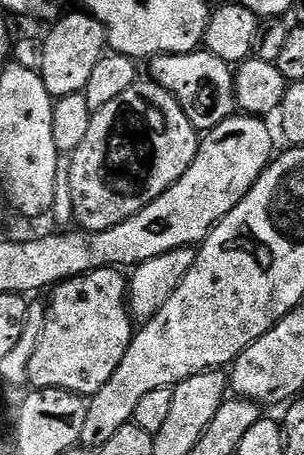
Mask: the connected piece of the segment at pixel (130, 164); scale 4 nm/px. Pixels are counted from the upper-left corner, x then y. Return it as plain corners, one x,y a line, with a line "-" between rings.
152,82
133,84
131,90
123,90
115,102
107,102
103,110
94,112
83,146
71,153
67,194
73,203
72,217
87,232
119,226
119,222
137,216
152,200
175,186
175,182
187,174
191,162
195,162
198,147
199,133
172,94

